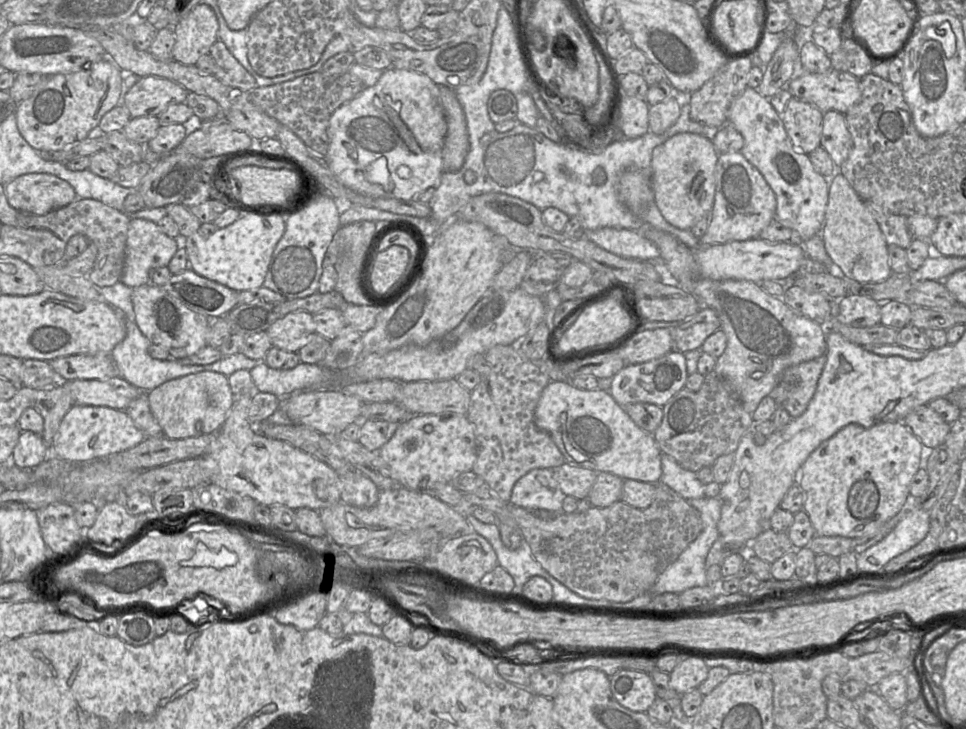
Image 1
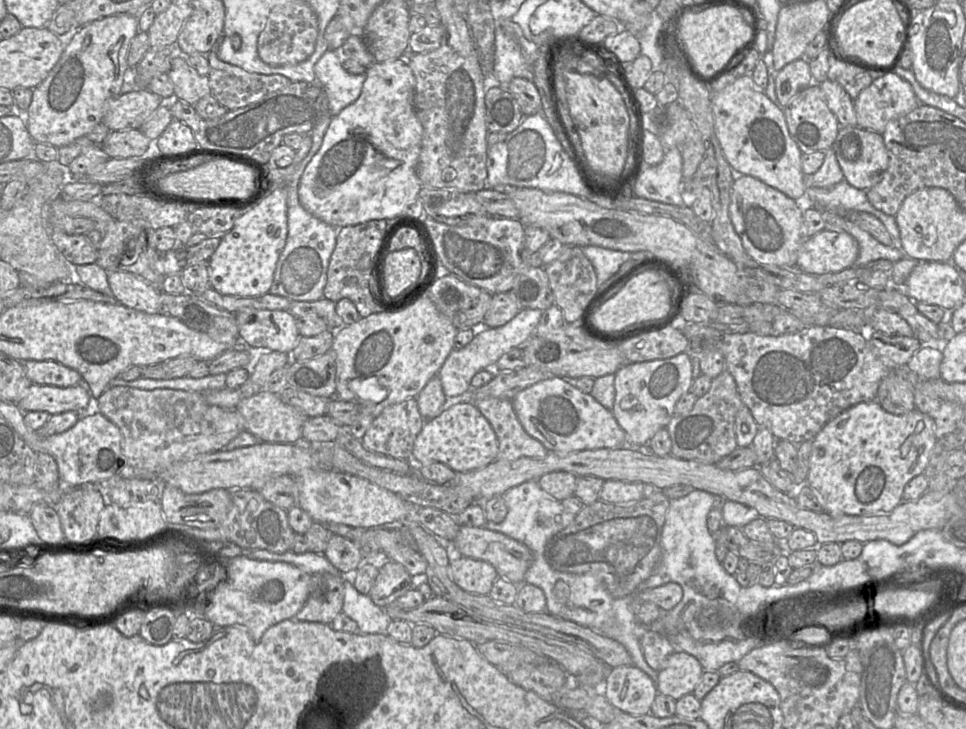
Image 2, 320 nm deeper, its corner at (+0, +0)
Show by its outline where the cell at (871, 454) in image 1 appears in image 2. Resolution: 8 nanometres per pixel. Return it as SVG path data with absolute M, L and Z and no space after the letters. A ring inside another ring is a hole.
M876 400L860 402L854 406L841 412L835 418L826 423L818 432L812 442L812 449L810 454L809 471L806 479L806 484L819 495L821 504L825 512L831 516L840 515L870 515L892 511L897 505L903 501L903 493L905 485L915 476L924 473L930 454L937 442L934 429L934 420L927 414L920 412L918 409L913 409L902 415L895 415L883 409L880 403ZM909 439L911 447L905 456L901 455L901 445Z

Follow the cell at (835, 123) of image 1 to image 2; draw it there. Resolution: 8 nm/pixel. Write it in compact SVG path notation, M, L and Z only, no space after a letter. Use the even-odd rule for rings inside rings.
M840 127L832 145L844 179L853 187L867 191L878 184L889 165L882 134L860 127Z

